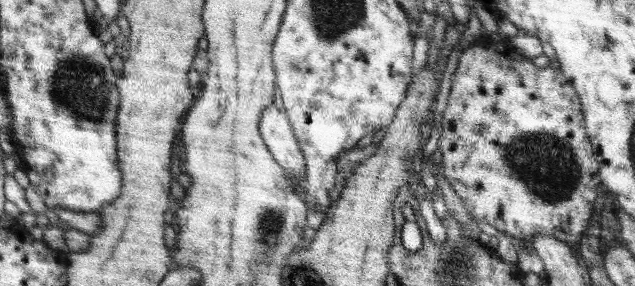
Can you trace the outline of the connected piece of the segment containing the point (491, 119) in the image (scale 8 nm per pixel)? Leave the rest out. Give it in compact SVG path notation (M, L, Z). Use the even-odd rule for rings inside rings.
M475 41L472 46L465 48L460 55L456 71L452 75L448 104L442 115L440 139L438 150L442 152L443 173L450 182L454 191L462 199L464 208L468 210L473 219L478 222L488 223L504 232L510 238L520 238L531 241L538 234L552 236L560 242L576 242L582 237L584 229L587 229L588 219L594 209L594 201L598 197L598 163L594 161L593 147L588 140L584 126L584 112L582 111L579 95L575 86L566 80L564 73L556 65L546 68L538 68L530 63L530 58L522 57L517 49L511 45L494 45L494 42Z

